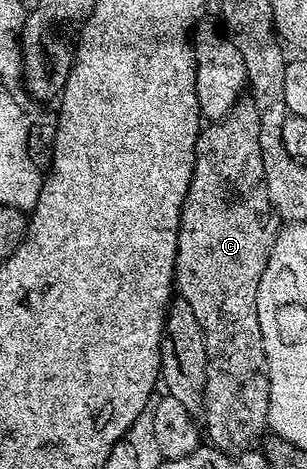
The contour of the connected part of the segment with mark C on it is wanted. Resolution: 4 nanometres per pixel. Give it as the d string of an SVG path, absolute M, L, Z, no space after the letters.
M239 100L224 117L203 125L198 131L194 171L182 205L178 229L174 285L180 297L188 300L200 324L200 332L204 332L208 368L204 434L210 437L207 438L209 445L227 452L249 451L253 447L250 445L259 441L262 429L265 431L268 426L266 417L270 381L256 312L256 292L260 288L260 276L264 276L264 268L280 226L266 191L264 160L260 152L260 132L263 128L260 112L252 100Z

